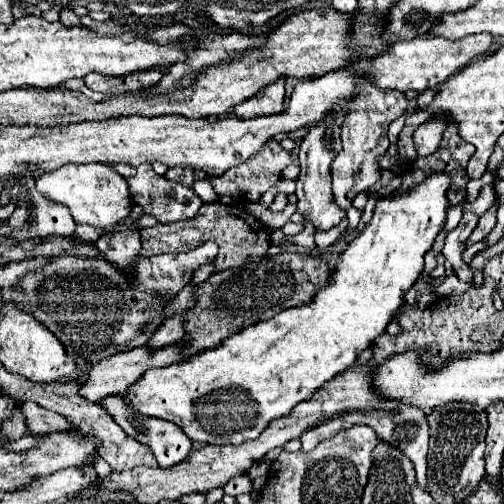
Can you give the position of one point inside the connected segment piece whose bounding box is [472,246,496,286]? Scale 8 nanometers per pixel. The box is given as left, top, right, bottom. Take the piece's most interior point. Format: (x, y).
(479, 260)

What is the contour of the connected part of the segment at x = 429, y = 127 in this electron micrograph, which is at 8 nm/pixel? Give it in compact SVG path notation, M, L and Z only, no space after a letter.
M434 118L426 124L422 124L416 132L414 132L414 148L418 156L430 156L436 152L440 140L442 140L442 132L446 130L448 120L446 118Z

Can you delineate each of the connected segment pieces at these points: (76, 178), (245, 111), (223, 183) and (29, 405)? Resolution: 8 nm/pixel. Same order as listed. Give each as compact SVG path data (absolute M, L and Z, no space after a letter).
M66 164L58 170L44 172L38 178L38 190L50 200L68 206L76 224L90 224L96 228L110 228L130 216L132 204L126 192L126 182L110 164Z
M284 78L272 82L270 86L262 88L256 96L234 106L234 114L244 120L254 118L254 116L278 114L282 110L284 110Z
M268 140L258 156L248 158L240 166L228 168L220 180L210 180L216 192L230 196L234 200L260 200L262 192L278 182L282 168L292 164L292 156L276 142Z
M24 402L22 412L26 414L28 434L46 434L46 432L60 432L60 430L74 428L66 416L46 410L36 402Z

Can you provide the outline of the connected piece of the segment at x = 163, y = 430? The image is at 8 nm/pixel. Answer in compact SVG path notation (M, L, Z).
M122 396L104 398L100 406L114 416L128 436L148 444L154 450L160 468L172 468L188 458L192 442L176 424L150 420L148 416L130 416L130 408L126 408Z

